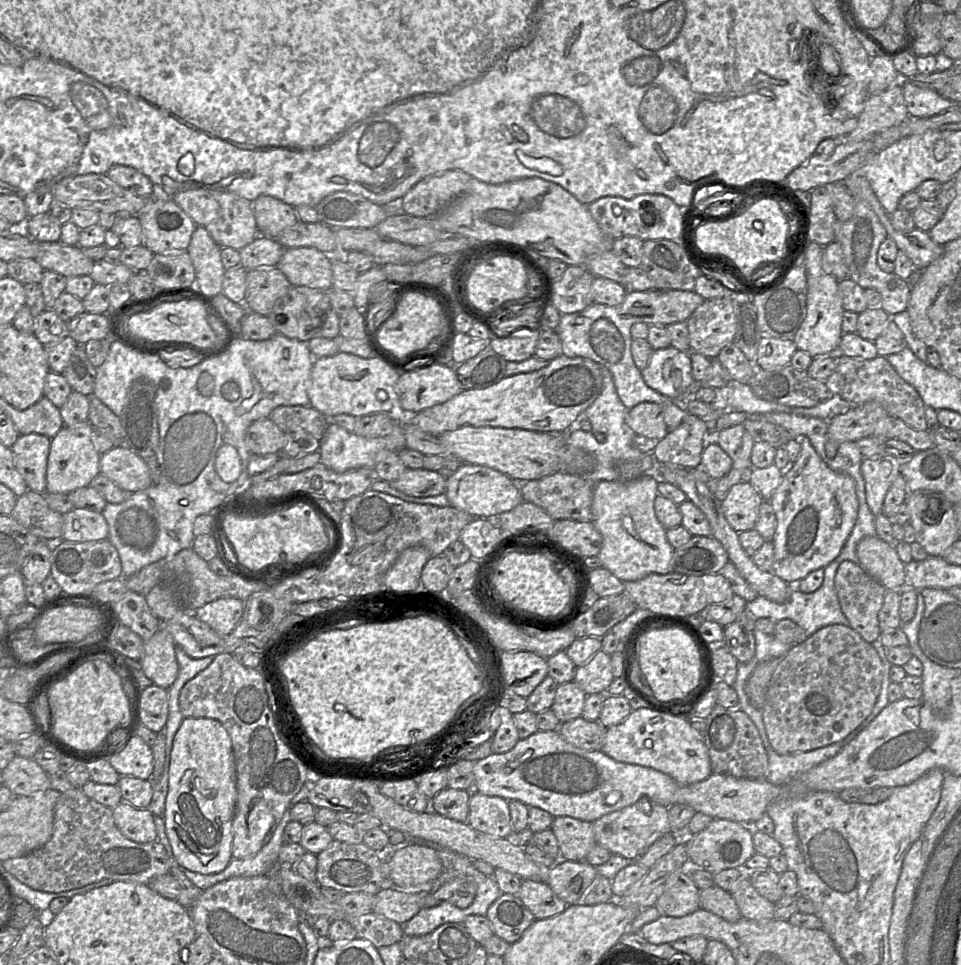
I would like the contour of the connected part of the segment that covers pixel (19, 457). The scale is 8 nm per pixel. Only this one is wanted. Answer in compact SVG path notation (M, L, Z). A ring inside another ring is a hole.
M23 434L11 447L15 465L29 490L46 493L47 462L51 439L39 434Z

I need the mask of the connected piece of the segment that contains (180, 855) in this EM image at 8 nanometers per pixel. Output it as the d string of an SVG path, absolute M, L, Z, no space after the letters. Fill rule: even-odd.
M184 718L171 749L163 816L174 859L182 869L207 875L228 866L235 807L236 767L229 734L215 719Z

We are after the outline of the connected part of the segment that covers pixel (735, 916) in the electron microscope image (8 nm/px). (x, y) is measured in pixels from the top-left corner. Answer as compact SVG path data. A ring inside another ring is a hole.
M713 885L700 890L700 908L729 922L738 922L742 915L730 892Z

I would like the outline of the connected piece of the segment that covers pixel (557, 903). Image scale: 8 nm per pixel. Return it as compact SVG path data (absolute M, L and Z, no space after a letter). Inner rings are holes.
M524 879L518 896L536 919L554 917L568 906L543 879Z

